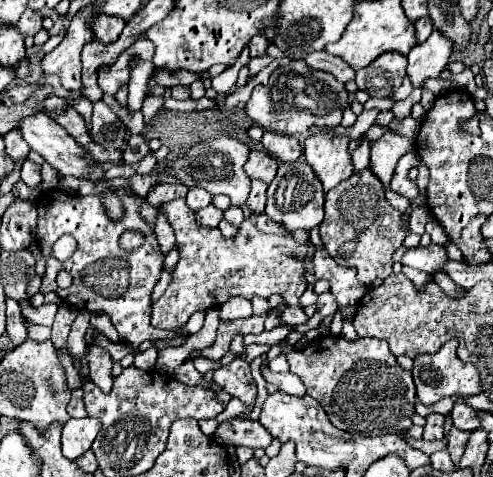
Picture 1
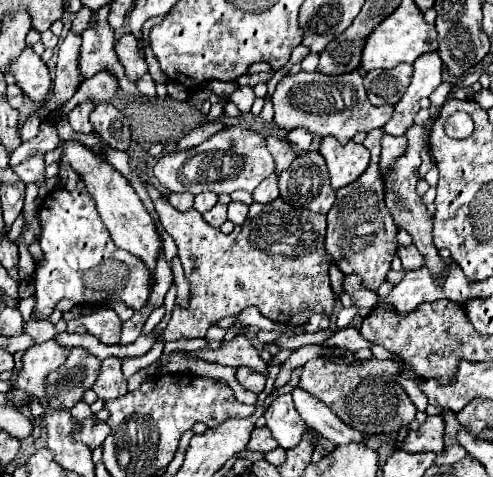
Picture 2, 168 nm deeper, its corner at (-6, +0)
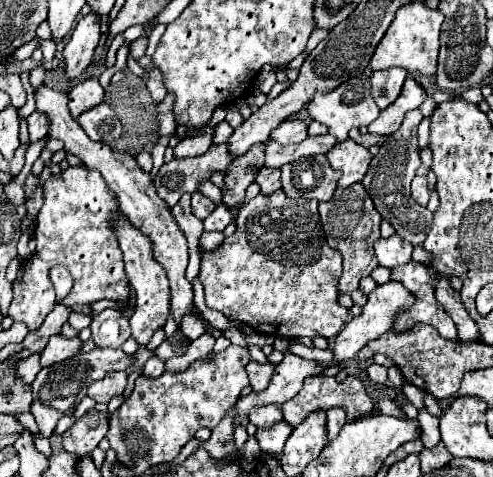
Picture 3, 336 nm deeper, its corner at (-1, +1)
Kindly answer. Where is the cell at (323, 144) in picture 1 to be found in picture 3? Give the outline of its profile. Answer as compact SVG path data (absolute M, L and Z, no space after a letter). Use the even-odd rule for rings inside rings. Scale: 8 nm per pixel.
M347 139L333 147L327 153L327 159L333 169L339 169L343 173L339 185L341 187L351 187L353 183L361 181L369 163L371 163L371 153L363 145L357 145L353 139Z

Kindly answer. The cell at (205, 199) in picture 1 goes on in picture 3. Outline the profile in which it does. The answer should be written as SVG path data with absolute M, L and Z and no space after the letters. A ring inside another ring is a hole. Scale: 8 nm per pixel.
M199 191L193 193L193 199L191 199L191 209L193 209L193 215L199 217L199 219L207 219L207 215L211 215L211 211L215 209L215 203L207 197L203 197Z

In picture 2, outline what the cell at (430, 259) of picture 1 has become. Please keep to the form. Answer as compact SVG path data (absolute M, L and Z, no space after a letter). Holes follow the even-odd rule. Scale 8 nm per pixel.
M414 244L400 246L398 254L400 254L404 270L418 270L420 266L424 266L424 256L420 256L420 252L418 252L418 248Z

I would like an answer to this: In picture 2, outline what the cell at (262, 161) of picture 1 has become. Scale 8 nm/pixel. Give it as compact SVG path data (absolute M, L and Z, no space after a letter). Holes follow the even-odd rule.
M266 138L266 146L268 150L272 152L272 158L274 158L274 164L276 164L276 176L280 176L282 170L286 170L292 160L296 158L296 152L292 150L292 146L286 142L286 140L280 140L280 138Z

